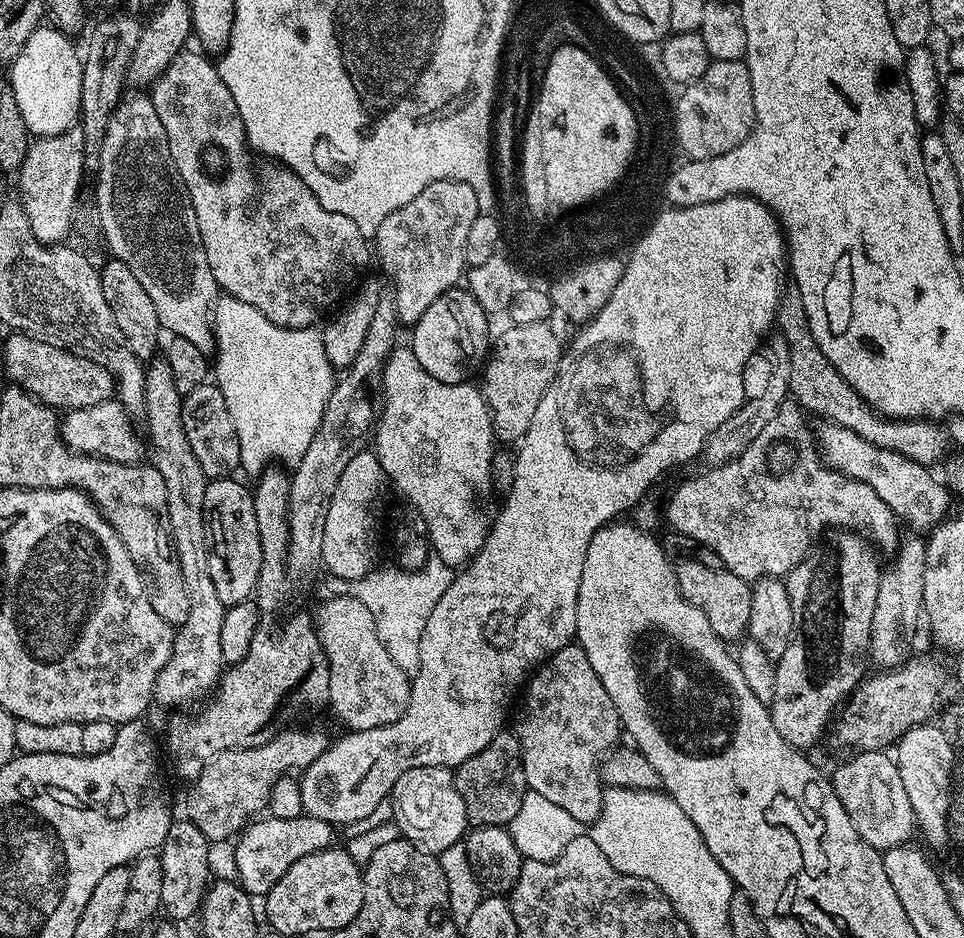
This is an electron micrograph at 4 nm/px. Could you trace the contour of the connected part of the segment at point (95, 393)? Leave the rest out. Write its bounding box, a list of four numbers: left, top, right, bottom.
[4,330,117,410]

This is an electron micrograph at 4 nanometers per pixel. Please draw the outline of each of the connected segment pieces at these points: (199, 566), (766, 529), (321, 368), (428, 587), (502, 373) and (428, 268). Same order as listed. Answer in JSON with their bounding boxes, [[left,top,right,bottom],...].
[[144,358,226,710],[668,402,902,582],[214,294,338,470],[328,555,454,678],[482,323,562,442],[374,180,481,326]]

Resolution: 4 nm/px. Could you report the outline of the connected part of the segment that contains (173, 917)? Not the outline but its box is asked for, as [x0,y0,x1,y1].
[158,818,210,922]

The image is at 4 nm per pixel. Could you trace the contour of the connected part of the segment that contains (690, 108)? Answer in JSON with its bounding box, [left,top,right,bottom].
[674,60,756,161]

